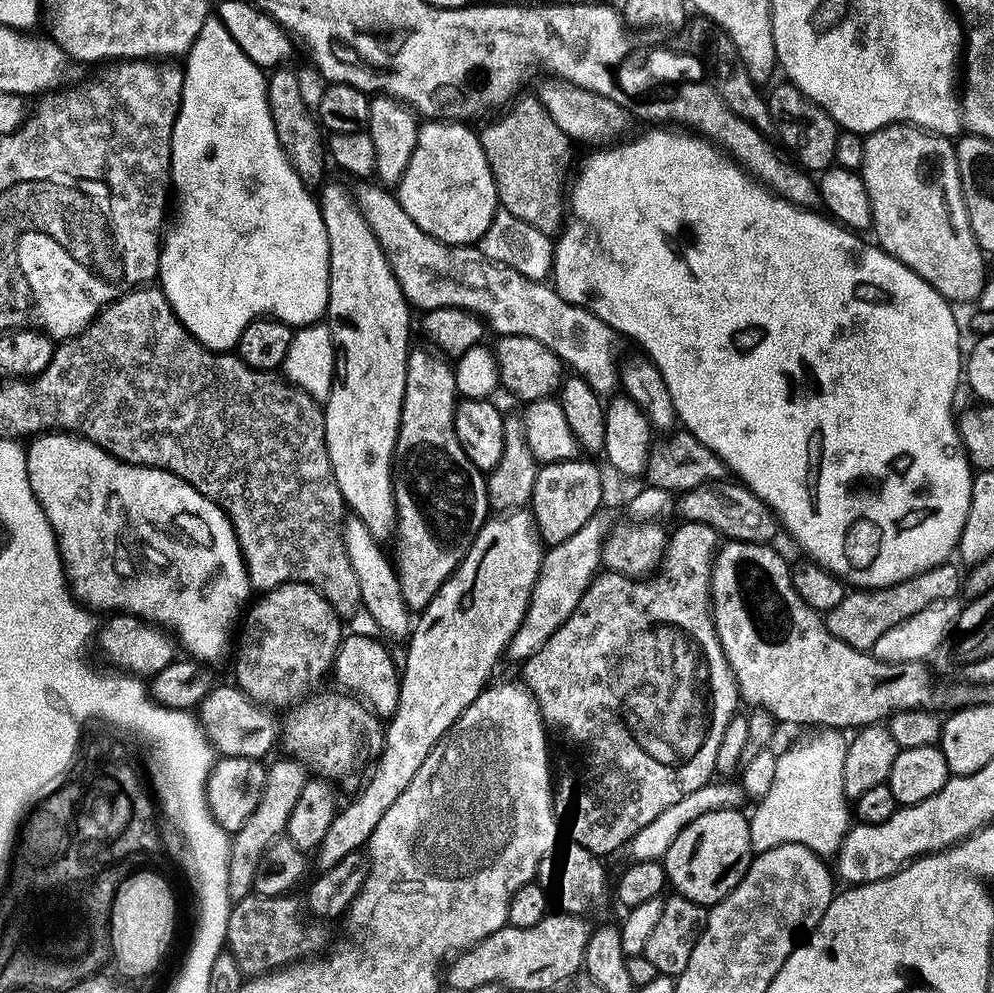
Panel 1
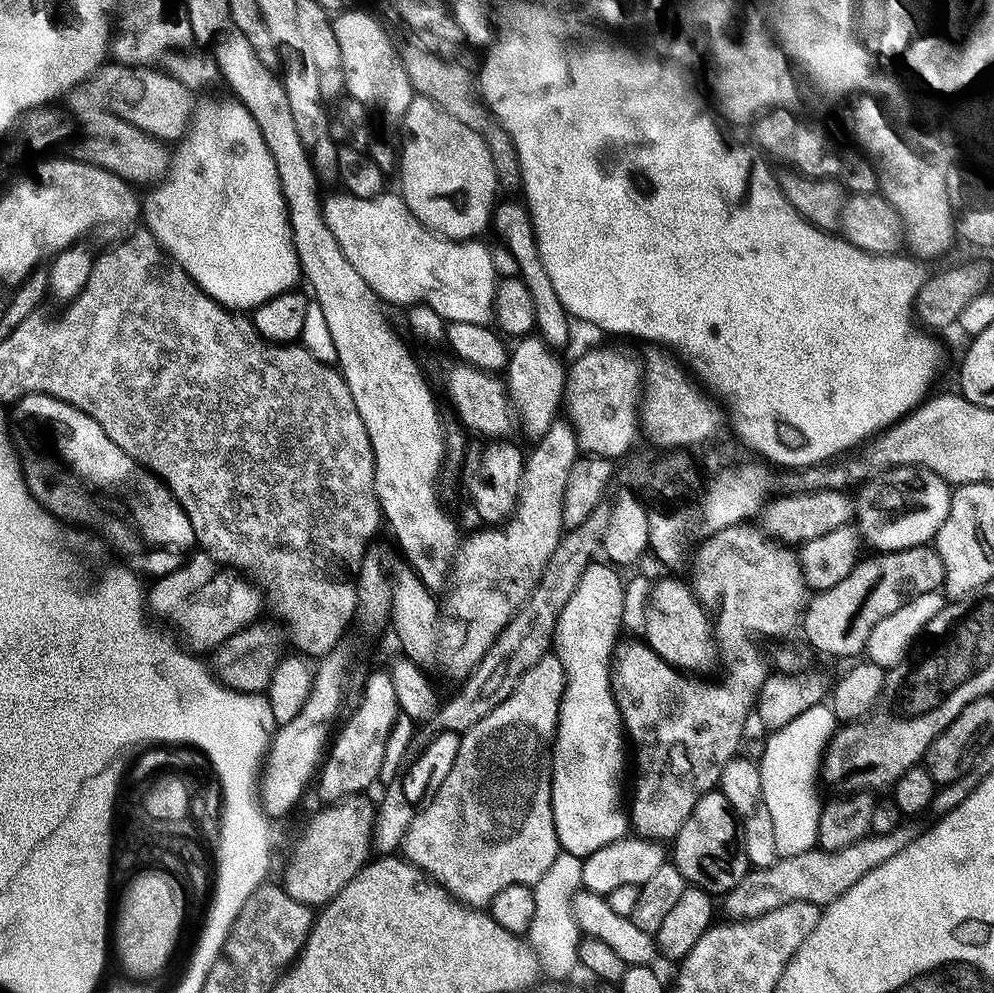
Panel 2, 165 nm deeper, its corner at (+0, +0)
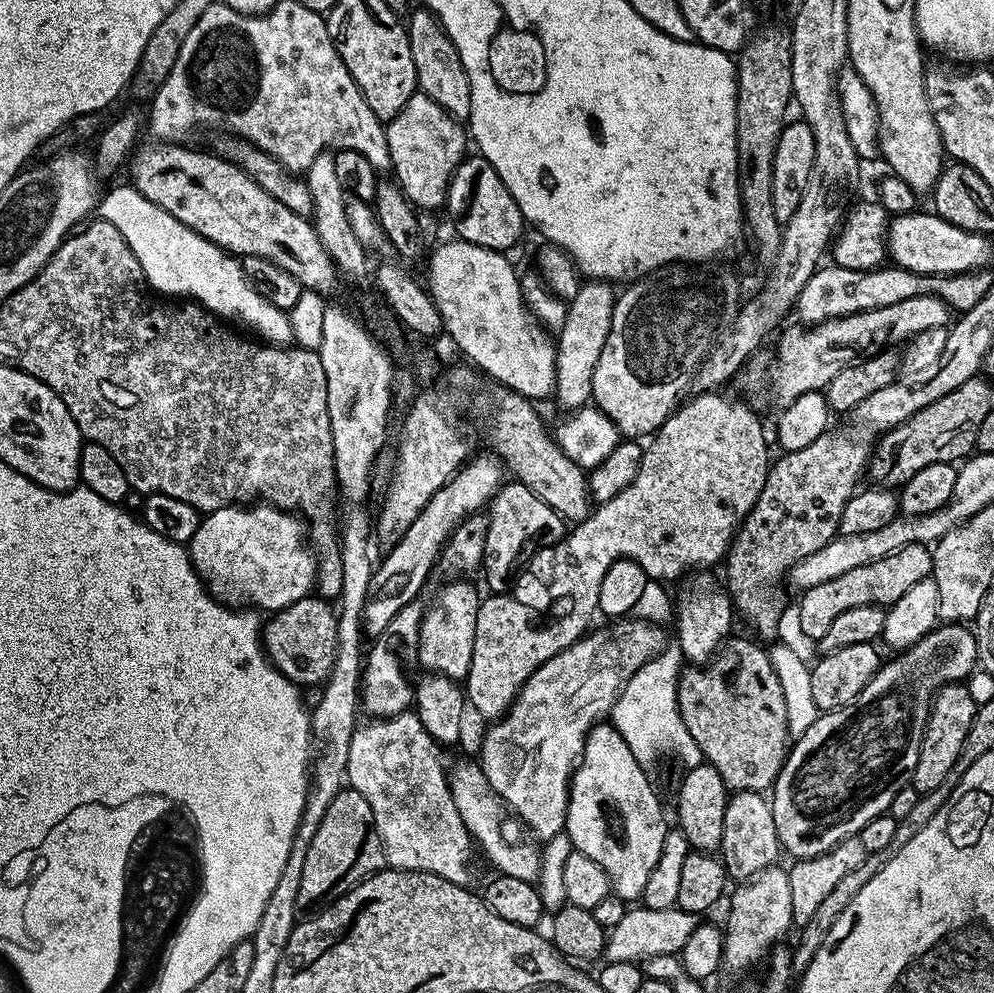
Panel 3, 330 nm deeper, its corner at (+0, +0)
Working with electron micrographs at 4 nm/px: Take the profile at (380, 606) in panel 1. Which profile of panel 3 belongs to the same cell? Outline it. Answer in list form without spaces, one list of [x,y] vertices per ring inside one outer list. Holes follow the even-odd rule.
[[[462,762],[454,770],[451,769],[449,784],[454,806],[462,817],[463,825],[471,833],[477,847],[481,847],[491,864],[497,867],[496,870],[501,875],[534,882],[540,872],[541,849],[537,843],[535,845],[524,840],[525,825],[510,816],[507,805],[490,786],[479,763]]]

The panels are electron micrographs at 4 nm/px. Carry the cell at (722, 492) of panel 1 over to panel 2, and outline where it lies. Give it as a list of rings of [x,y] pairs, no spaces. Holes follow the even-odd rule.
[[[822,490],[821,492],[796,492],[795,494],[780,494],[777,500],[769,499],[758,515],[758,527],[764,535],[781,544],[799,546],[806,542],[814,542],[814,538],[822,538],[839,528],[849,527],[854,520],[854,500],[848,497],[844,490]]]

